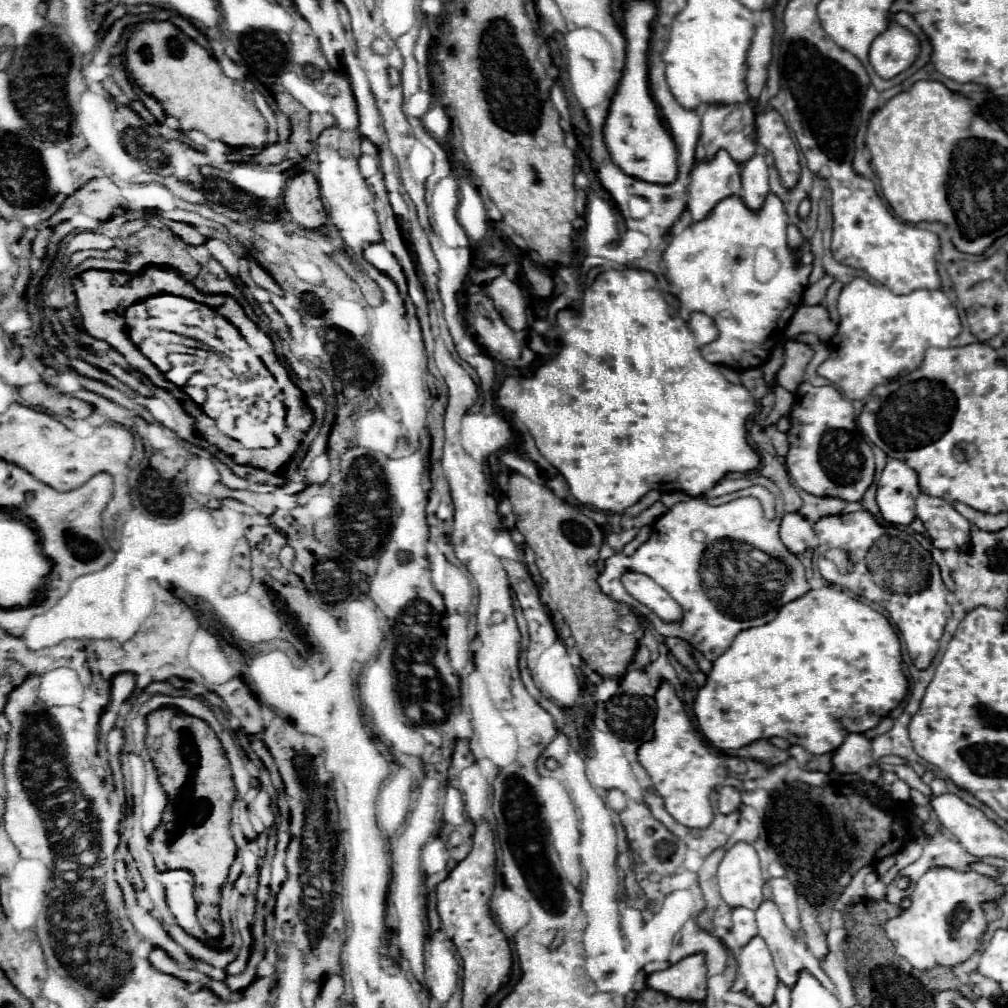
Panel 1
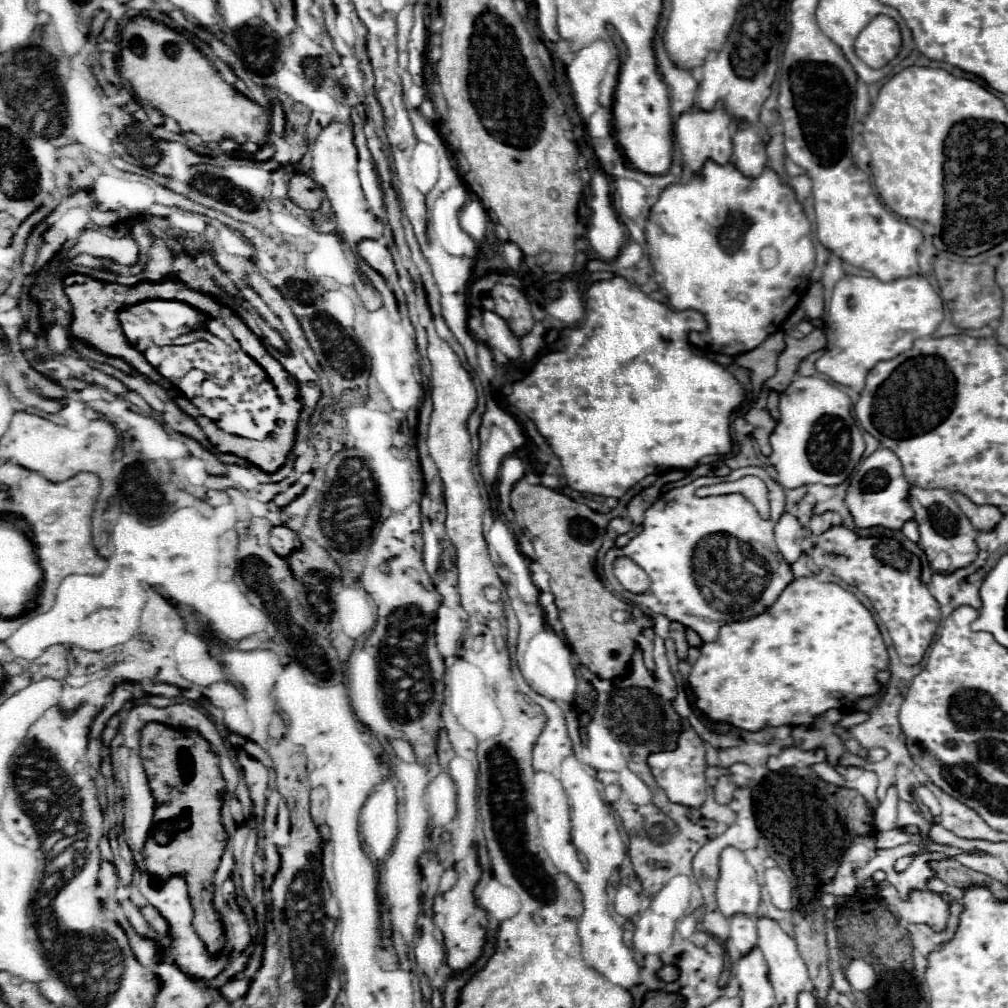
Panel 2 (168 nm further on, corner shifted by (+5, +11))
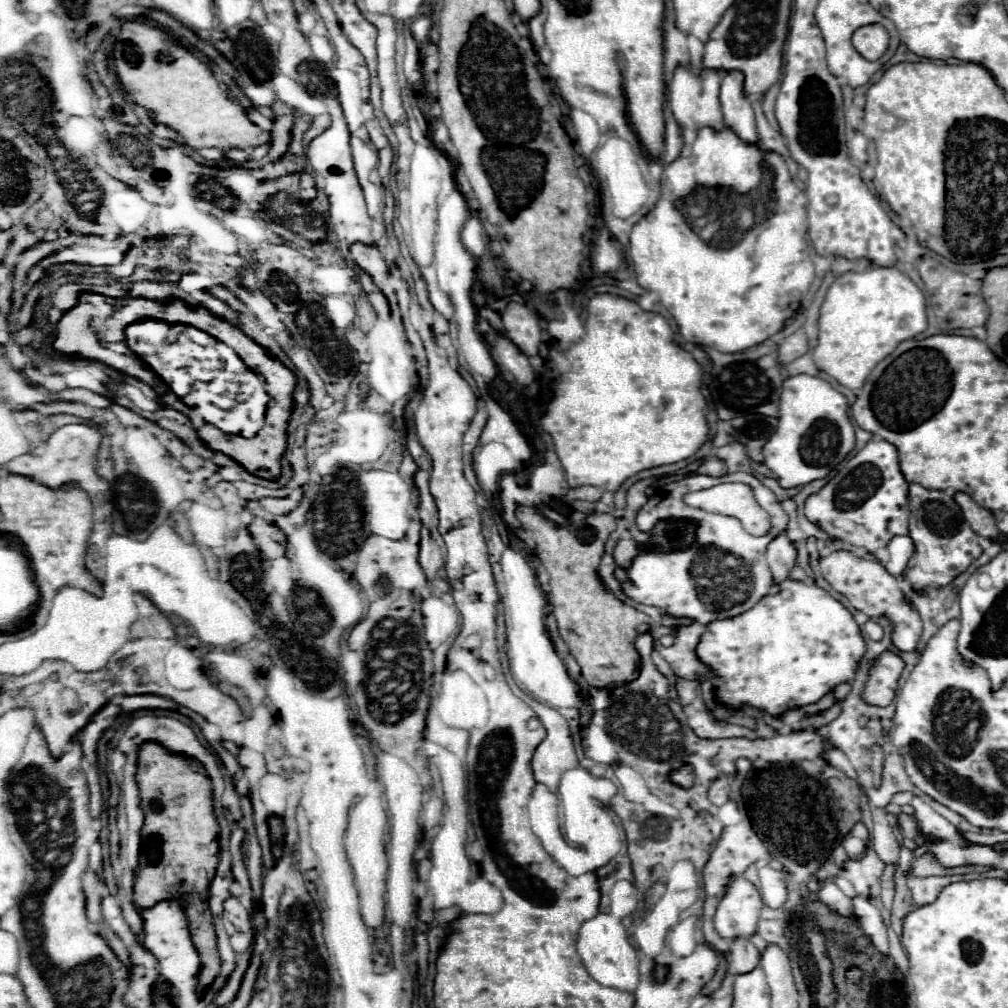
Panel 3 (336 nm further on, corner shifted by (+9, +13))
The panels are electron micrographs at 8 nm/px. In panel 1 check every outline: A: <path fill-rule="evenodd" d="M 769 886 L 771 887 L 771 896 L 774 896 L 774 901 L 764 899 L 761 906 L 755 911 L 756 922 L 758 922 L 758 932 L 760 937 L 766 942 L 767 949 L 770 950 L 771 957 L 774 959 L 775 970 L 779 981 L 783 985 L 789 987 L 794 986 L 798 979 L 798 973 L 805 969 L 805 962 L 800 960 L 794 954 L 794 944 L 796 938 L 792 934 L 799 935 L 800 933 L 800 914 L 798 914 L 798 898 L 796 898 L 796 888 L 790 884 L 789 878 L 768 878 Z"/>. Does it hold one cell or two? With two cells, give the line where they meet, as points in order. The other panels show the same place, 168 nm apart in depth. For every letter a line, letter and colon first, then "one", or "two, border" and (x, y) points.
A: two, border (774, 901), (783, 922), (792, 933)

